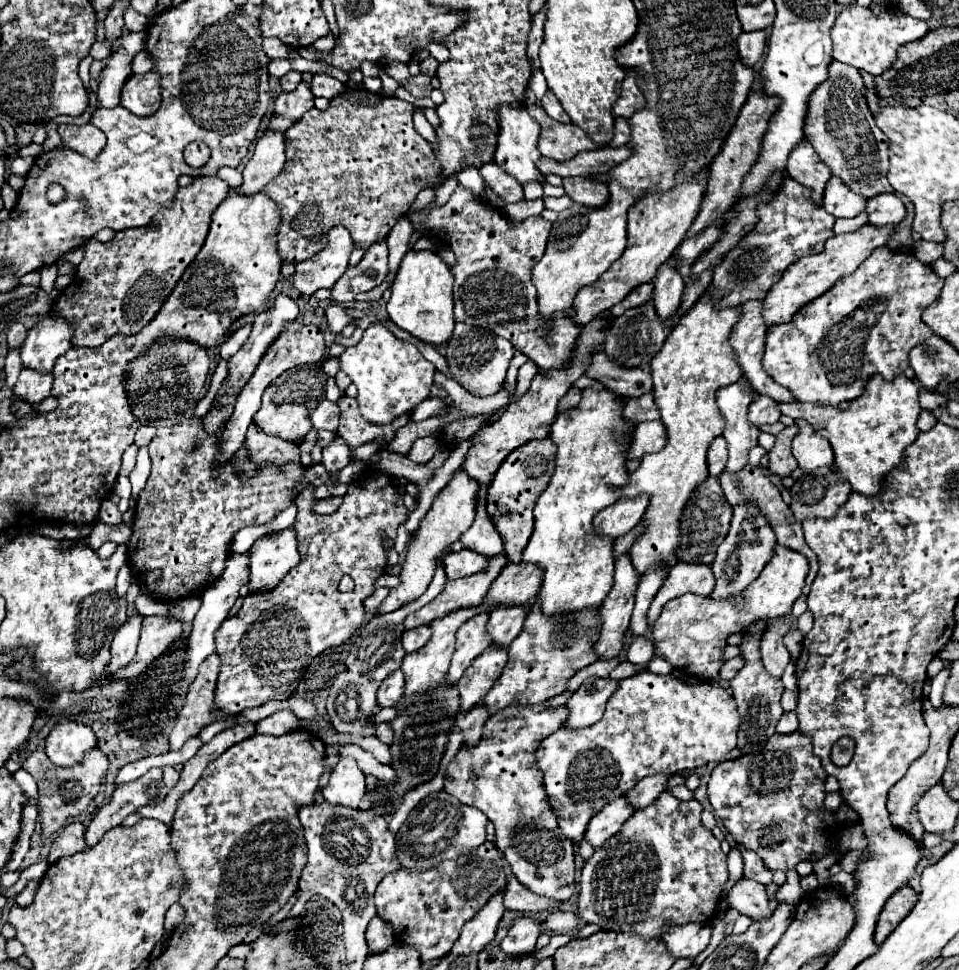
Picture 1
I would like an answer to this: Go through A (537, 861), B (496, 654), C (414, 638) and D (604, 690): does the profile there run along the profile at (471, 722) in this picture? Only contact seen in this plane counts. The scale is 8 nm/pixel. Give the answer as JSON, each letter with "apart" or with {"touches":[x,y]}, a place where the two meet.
{"A":{"touches":[480,738]},"B":{"touches":[471,708]},"C":"apart","D":"apart"}

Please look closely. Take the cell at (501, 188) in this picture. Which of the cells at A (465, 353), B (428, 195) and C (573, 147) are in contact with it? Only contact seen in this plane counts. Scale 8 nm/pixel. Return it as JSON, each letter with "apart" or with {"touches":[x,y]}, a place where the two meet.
{"A":"apart","B":"apart","C":"apart"}

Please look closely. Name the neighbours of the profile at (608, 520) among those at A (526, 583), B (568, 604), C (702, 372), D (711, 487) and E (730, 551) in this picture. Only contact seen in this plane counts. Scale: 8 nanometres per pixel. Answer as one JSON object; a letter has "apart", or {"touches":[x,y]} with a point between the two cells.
{"A":"apart","B":{"touches":[593,519]},"C":{"touches":[636,496]},"D":"apart","E":"apart"}

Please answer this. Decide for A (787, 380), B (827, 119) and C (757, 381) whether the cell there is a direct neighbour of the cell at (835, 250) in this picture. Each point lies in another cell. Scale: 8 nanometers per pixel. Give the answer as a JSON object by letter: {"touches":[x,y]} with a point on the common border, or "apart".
{"A":{"touches":[827,289]},"B":"apart","C":{"touches":[761,316]}}

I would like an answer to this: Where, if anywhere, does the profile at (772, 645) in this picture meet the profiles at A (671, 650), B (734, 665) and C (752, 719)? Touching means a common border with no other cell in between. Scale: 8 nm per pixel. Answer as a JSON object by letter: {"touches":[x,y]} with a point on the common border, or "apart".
{"A":{"touches":[778,618]},"B":"apart","C":{"touches":[760,656]}}

